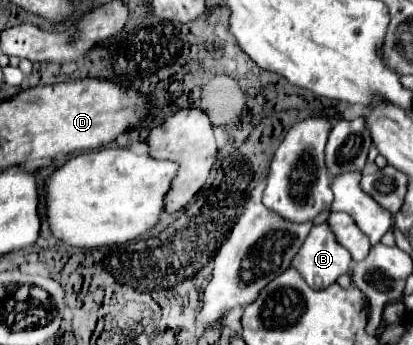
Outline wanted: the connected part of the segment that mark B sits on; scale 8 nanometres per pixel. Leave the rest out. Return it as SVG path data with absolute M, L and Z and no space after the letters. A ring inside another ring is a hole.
M320 223L308 233L300 253L292 261L292 267L300 271L312 289L322 289L348 273L350 261L350 253L336 241L330 225Z

